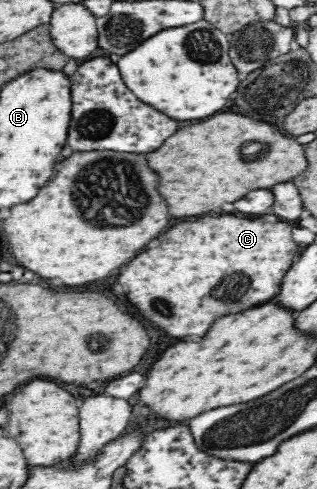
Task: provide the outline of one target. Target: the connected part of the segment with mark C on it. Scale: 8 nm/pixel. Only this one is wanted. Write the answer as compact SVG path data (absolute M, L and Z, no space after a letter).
M236 215L200 217L196 221L184 221L162 233L156 241L152 241L152 247L142 251L126 267L120 269L118 283L124 287L126 297L138 307L138 311L172 337L204 337L218 317L240 313L276 297L280 283L286 271L292 267L292 257L296 257L298 249L298 245L292 241L292 227L288 223L268 223L264 219L248 219Z

